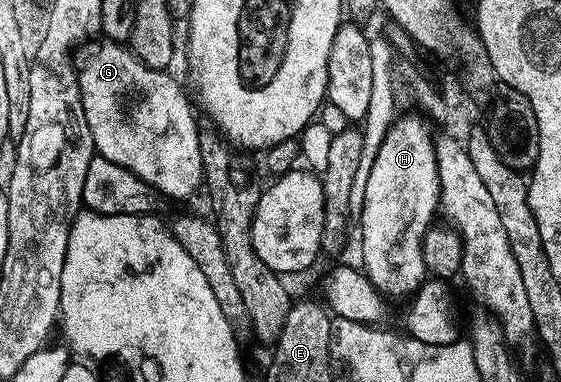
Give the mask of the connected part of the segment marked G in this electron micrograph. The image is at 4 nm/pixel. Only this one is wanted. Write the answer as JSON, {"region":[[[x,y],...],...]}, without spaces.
{"region":[[[89,41],[79,48],[78,74],[80,96],[86,121],[90,125],[95,154],[114,161],[114,165],[122,165],[130,169],[130,173],[146,181],[151,185],[152,190],[161,196],[188,199],[199,187],[201,190],[205,178],[204,162],[200,152],[200,127],[198,122],[196,123],[197,112],[194,110],[189,92],[187,90],[184,92],[180,88],[179,81],[170,75],[171,73],[167,70],[148,68],[123,43]]]}

